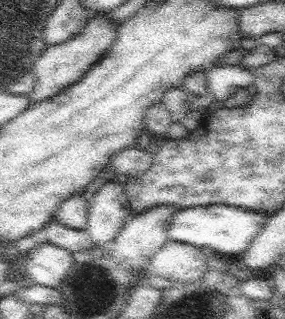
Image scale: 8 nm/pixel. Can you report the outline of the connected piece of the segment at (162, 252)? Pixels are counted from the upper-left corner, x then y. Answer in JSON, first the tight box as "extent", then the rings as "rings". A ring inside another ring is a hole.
{"extent":[151,240,208,284],"rings":[[[170,240],[153,255],[151,268],[159,276],[171,280],[172,284],[193,282],[204,278],[208,257],[195,245]]]}

